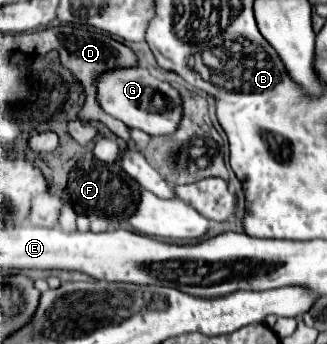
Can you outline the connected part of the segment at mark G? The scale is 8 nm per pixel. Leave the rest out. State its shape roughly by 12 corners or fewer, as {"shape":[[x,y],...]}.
{"shape":[[144,68],[100,78],[100,106],[130,128],[170,136],[182,96]]}

